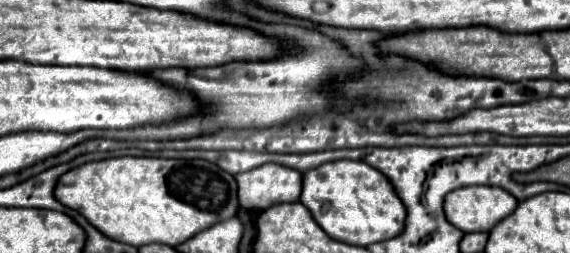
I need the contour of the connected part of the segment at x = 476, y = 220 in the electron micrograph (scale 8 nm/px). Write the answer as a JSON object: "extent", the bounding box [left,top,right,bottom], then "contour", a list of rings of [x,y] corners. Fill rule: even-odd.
{"extent":[445,186,517,232],"contour":[[[467,186],[445,198],[447,220],[463,232],[489,232],[517,208],[515,196],[495,186]]]}

